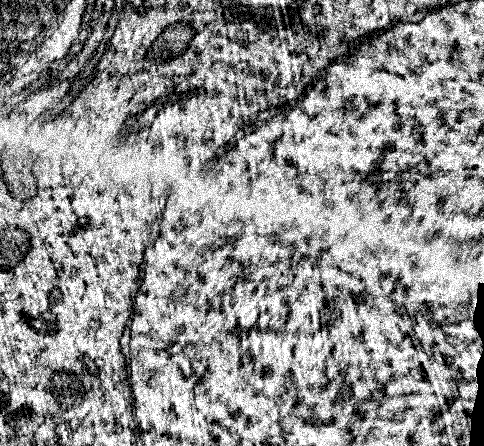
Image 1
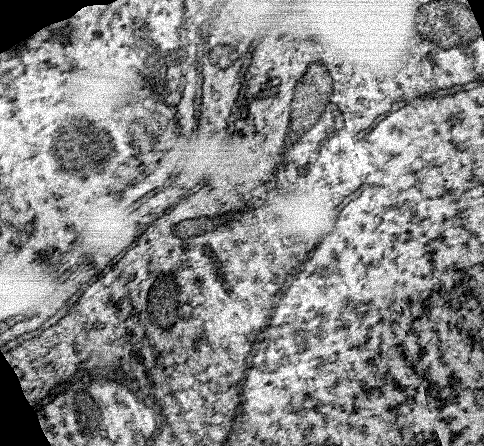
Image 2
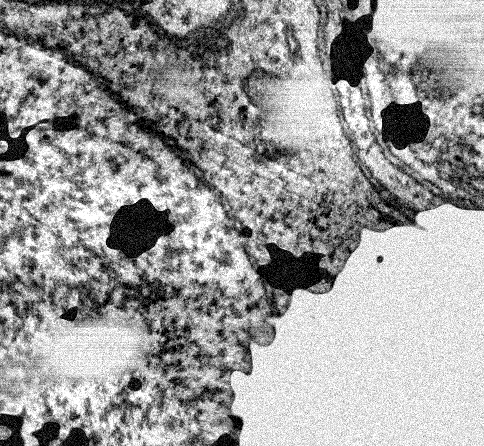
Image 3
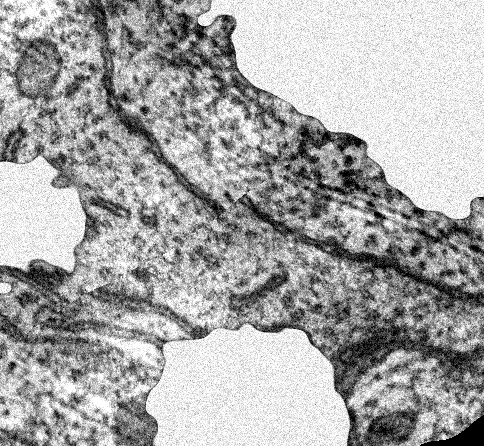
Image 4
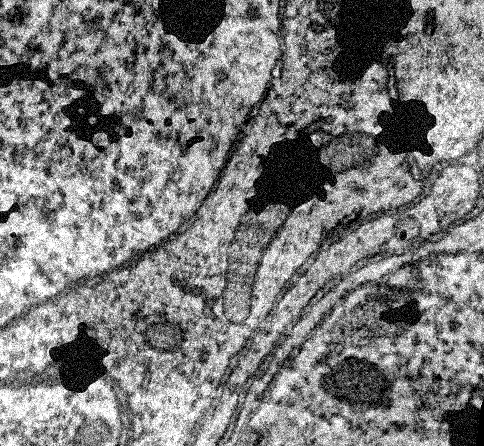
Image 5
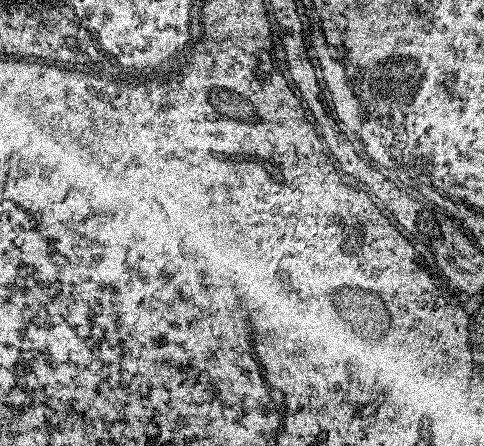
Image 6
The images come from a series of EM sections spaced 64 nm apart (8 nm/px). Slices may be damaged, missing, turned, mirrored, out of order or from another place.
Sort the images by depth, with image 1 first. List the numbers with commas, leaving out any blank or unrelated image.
1, 6, 4, 3, 2, 5

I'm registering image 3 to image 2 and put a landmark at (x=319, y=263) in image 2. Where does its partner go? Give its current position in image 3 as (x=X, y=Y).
(x=235, y=247)

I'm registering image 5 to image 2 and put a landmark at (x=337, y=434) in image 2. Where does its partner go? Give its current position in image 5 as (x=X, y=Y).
(x=30, y=189)

